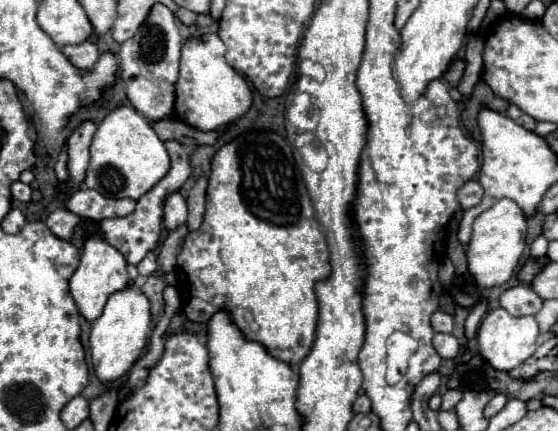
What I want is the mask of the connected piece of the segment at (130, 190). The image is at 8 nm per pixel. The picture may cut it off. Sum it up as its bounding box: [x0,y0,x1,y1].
[86,105,170,199]

